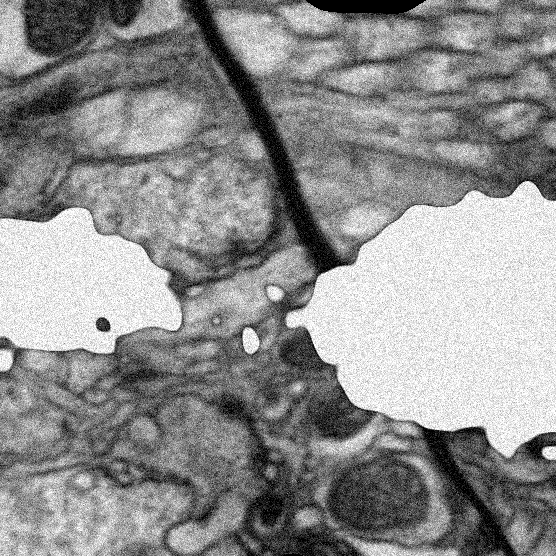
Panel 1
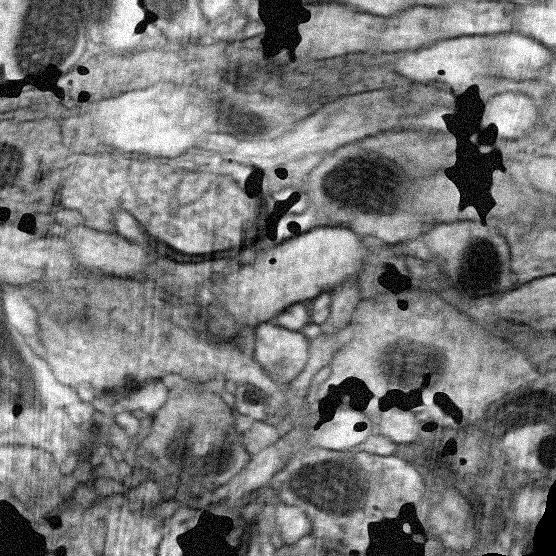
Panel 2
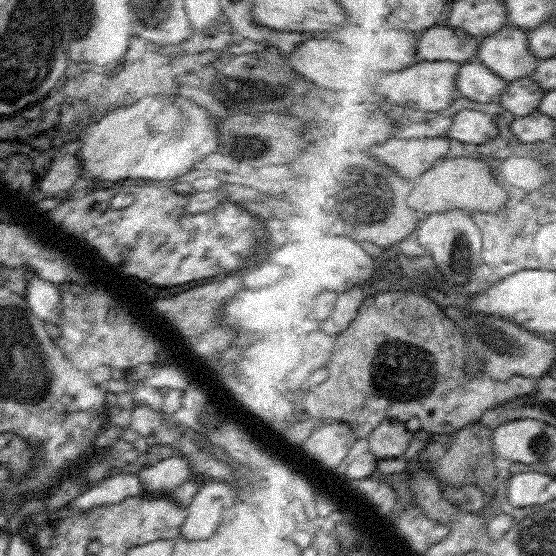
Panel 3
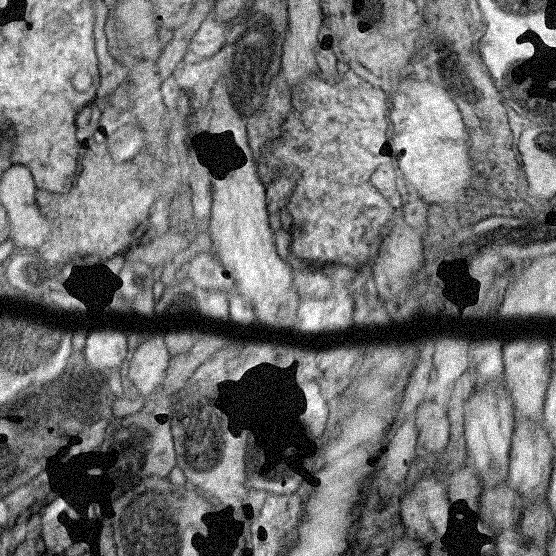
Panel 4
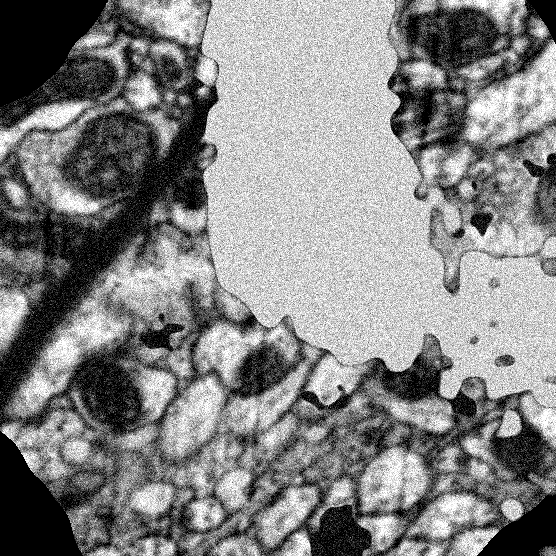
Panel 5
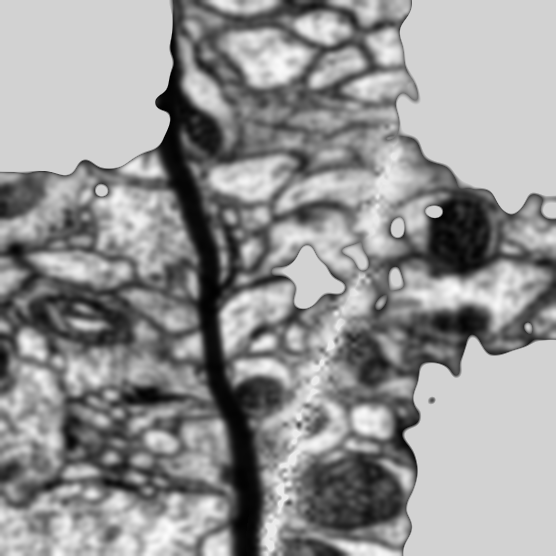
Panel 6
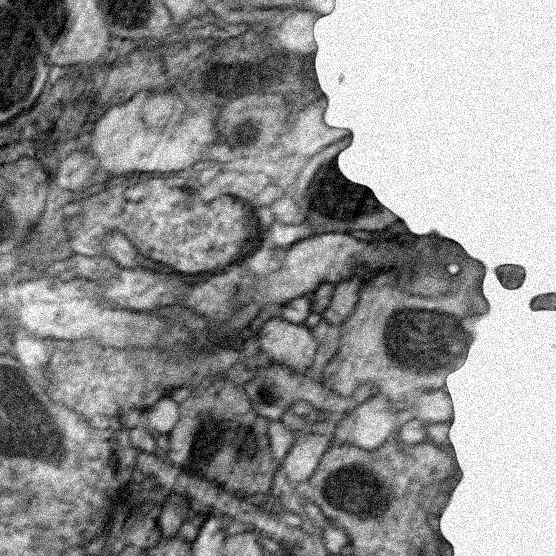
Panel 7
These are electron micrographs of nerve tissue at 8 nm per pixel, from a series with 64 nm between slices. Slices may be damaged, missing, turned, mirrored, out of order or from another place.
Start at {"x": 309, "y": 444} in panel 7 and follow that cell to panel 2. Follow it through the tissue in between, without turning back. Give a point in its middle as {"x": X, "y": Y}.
{"x": 257, "y": 475}

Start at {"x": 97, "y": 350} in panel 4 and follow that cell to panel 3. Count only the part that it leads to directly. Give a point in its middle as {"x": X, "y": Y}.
{"x": 390, "y": 440}

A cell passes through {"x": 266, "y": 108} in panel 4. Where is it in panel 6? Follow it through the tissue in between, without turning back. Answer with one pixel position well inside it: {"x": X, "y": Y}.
{"x": 175, "y": 317}

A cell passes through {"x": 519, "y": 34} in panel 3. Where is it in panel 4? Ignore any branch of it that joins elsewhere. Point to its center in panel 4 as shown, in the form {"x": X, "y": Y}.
{"x": 530, "y": 461}

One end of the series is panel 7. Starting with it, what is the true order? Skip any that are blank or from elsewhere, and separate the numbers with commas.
7, 3, 2, 5, 6, 1, 4

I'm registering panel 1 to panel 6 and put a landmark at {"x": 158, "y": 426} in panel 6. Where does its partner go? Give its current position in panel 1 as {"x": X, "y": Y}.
{"x": 140, "y": 410}

